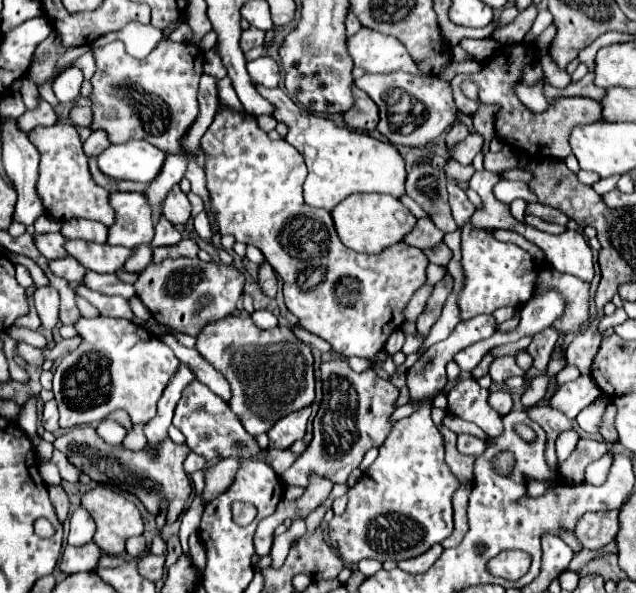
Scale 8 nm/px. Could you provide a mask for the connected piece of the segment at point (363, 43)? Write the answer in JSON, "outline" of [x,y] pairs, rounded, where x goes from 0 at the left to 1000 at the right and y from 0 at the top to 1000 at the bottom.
{"outline":[[[566,46],[566,52],[547,66],[547,86],[557,99],[557,110],[575,116],[575,123],[638,120],[657,130],[664,126],[657,123],[657,113],[651,113],[651,99],[645,99],[638,79],[626,73],[626,66],[582,52],[579,46]]]}

